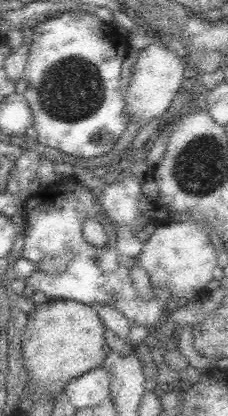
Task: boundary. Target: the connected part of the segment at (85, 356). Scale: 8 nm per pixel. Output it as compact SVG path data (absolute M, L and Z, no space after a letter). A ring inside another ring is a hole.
M48 299L34 305L34 309L26 315L21 356L27 377L30 378L30 396L34 400L42 400L42 396L57 397L71 380L103 363L106 328L92 305L70 299Z

